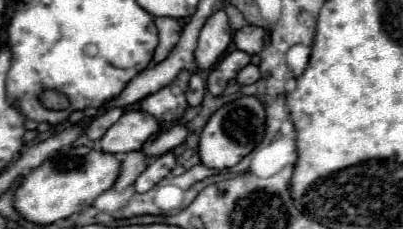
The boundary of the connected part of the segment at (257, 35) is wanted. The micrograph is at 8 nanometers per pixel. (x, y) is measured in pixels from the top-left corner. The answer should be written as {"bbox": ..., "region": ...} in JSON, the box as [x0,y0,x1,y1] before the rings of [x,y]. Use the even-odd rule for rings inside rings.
{"bbox":[235,25,265,55],"region":[[[245,25],[243,29],[239,29],[235,33],[235,45],[237,49],[255,55],[263,49],[263,37],[265,37],[265,29],[263,27],[255,27],[255,25]]]}

